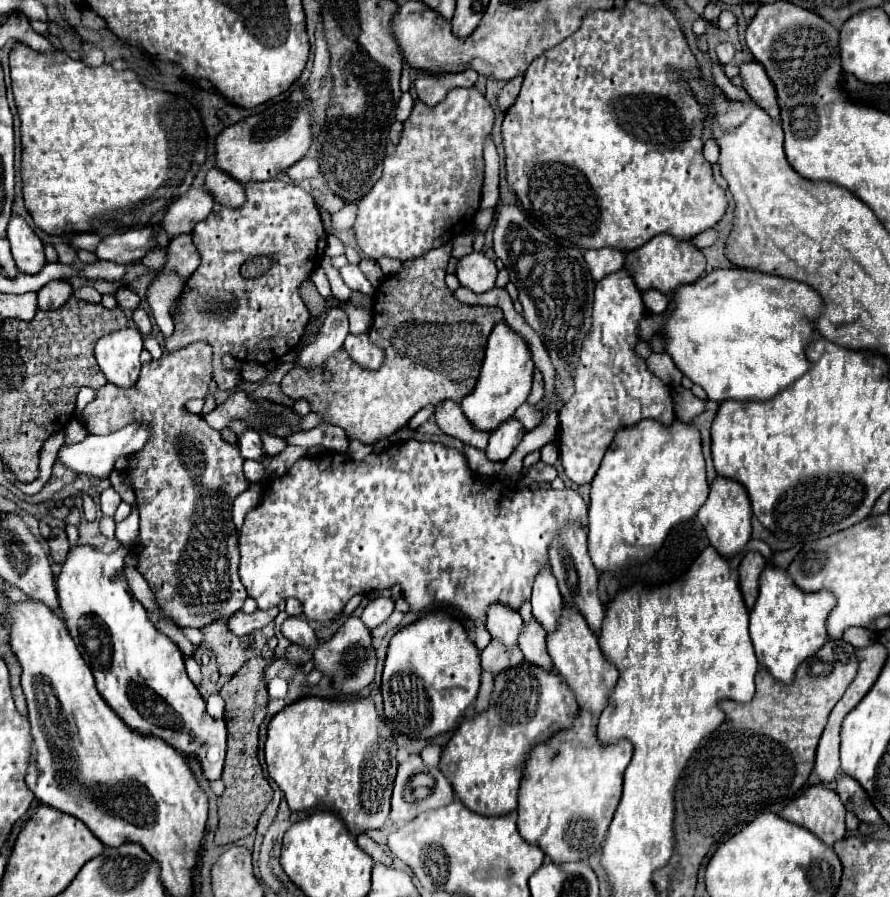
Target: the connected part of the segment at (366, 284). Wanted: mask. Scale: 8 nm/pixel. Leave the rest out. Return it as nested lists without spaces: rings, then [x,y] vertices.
[[[344,265],[342,269],[340,269],[340,275],[342,275],[342,279],[344,279],[344,283],[352,289],[352,291],[360,291],[360,293],[364,293],[364,295],[372,295],[374,293],[374,287],[372,287],[372,283],[366,279],[366,275],[358,269],[358,265]]]

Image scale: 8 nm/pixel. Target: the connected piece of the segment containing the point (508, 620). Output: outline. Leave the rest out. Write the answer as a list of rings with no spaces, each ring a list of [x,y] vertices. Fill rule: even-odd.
[[[494,605],[494,609],[490,609],[488,613],[486,629],[492,639],[498,639],[506,649],[512,649],[516,647],[522,629],[522,617],[512,609],[502,609],[502,605]]]

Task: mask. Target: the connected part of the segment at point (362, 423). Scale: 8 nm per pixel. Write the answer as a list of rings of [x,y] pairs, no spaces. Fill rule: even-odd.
[[[446,243],[438,249],[432,249],[426,253],[426,257],[410,259],[404,263],[404,269],[396,275],[388,275],[380,291],[376,293],[374,303],[374,321],[370,327],[370,337],[378,341],[386,349],[386,361],[378,371],[366,371],[360,365],[354,365],[342,349],[326,361],[324,369],[330,369],[332,381],[330,385],[322,385],[318,381],[320,371],[304,371],[294,365],[294,369],[282,379],[282,389],[292,399],[308,399],[312,405],[312,411],[322,413],[332,425],[338,425],[346,429],[348,437],[358,439],[366,445],[372,445],[380,439],[386,439],[394,435],[398,429],[402,429],[422,407],[438,405],[446,399],[452,399],[460,403],[466,395],[474,391],[474,385],[480,377],[486,341],[492,331],[492,327],[502,319],[500,307],[482,307],[482,305],[464,305],[454,299],[452,291],[446,287],[445,276],[449,259],[452,255],[452,243]]]

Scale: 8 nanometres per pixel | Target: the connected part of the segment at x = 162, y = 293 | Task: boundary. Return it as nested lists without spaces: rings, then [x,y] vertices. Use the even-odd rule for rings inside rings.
[[[162,271],[156,275],[154,283],[148,289],[148,303],[150,303],[152,315],[164,337],[170,337],[174,333],[174,321],[168,313],[168,307],[170,307],[170,301],[178,293],[182,293],[182,289],[184,285],[176,273],[162,273]]]

